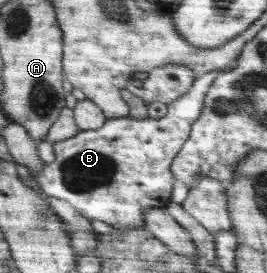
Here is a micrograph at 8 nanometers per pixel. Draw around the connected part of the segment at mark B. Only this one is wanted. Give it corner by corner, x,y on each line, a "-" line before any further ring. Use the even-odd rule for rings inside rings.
235,62
222,70
204,73
198,77
186,94
168,105
167,113
162,118
154,119
149,116
138,120
135,117
124,116
106,119
100,128
78,131
72,138
53,143
54,160
47,164
40,174
34,175
34,180
40,184
46,195
68,202
88,220
101,220
114,229
146,228
144,214
154,208
165,209
170,202
174,184
172,165
175,156
190,138
191,128
202,114
211,84
215,82
217,76
234,69

